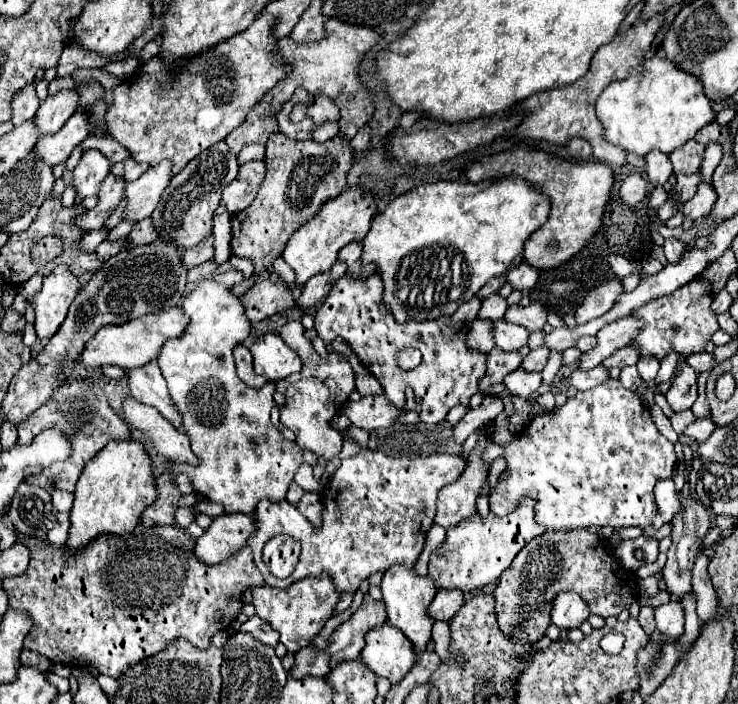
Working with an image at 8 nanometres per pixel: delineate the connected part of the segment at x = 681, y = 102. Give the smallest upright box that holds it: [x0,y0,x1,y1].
[596,58,714,156]

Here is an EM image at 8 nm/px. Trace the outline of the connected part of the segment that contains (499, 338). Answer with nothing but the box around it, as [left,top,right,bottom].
[492,320,528,352]

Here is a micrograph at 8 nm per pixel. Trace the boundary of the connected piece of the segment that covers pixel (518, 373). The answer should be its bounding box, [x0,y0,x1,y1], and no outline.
[504,370,542,402]

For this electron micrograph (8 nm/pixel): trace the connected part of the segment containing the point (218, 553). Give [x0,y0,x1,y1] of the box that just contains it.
[194,514,254,566]

